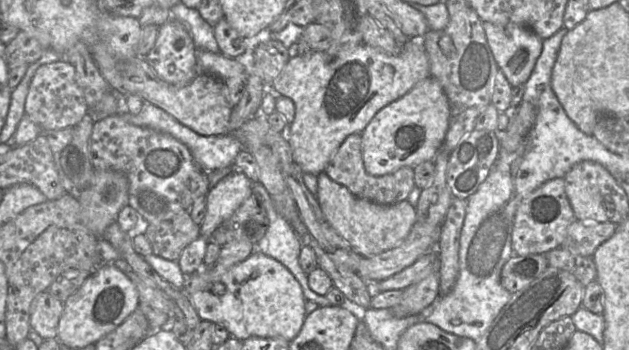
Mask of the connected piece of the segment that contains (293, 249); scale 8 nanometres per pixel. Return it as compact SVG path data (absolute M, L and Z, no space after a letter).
M252 182L252 193L264 206L269 225L256 249L281 262L299 281L306 300L314 301L320 307L332 306L325 295L315 293L308 284L308 276L299 263L299 254L303 243L290 224L277 212L273 201L259 182Z

